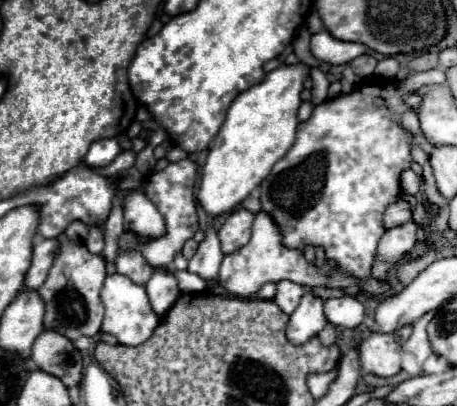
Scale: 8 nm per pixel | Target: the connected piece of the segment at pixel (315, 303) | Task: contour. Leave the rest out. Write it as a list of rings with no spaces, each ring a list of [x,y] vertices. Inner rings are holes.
[[[305,292],[297,310],[291,314],[289,324],[287,324],[287,338],[293,344],[303,344],[307,342],[311,336],[319,334],[319,330],[323,330],[323,326],[327,324],[327,318],[323,312],[323,298]]]

